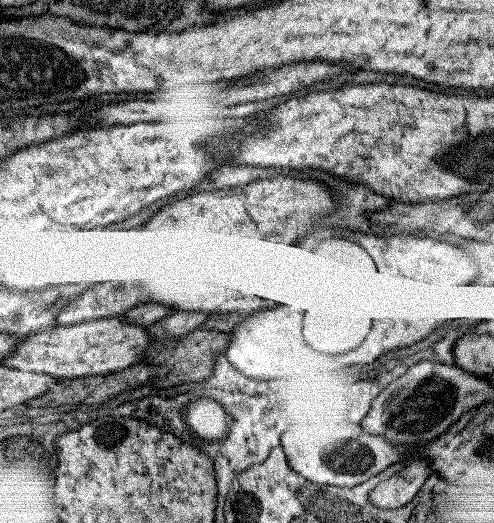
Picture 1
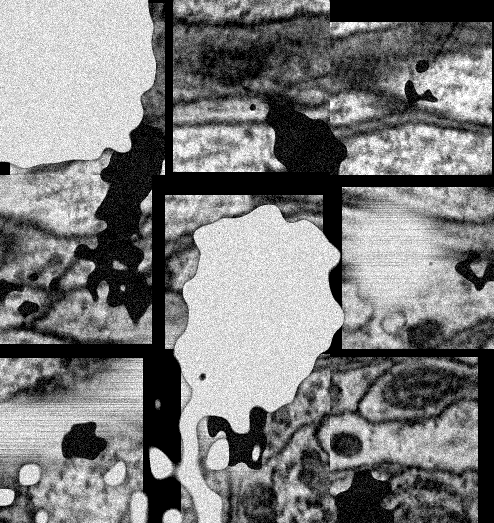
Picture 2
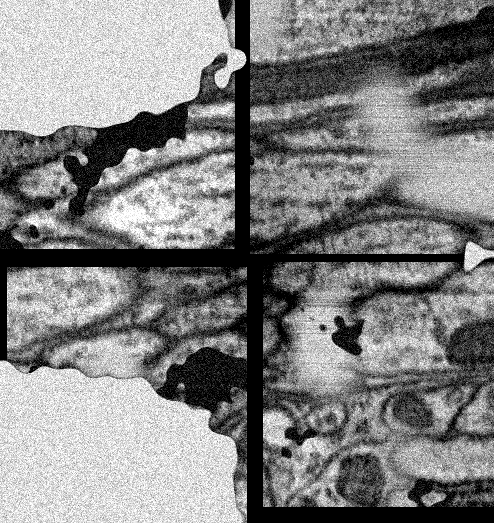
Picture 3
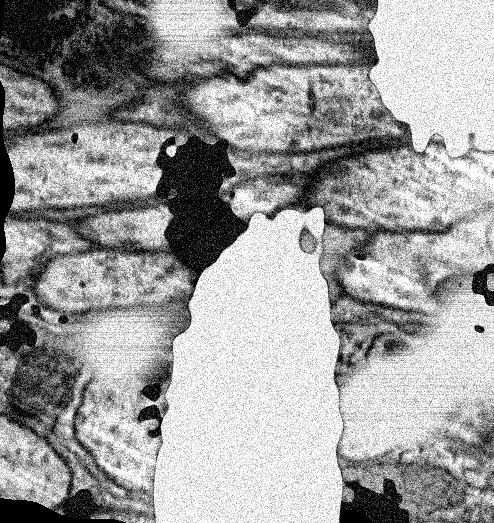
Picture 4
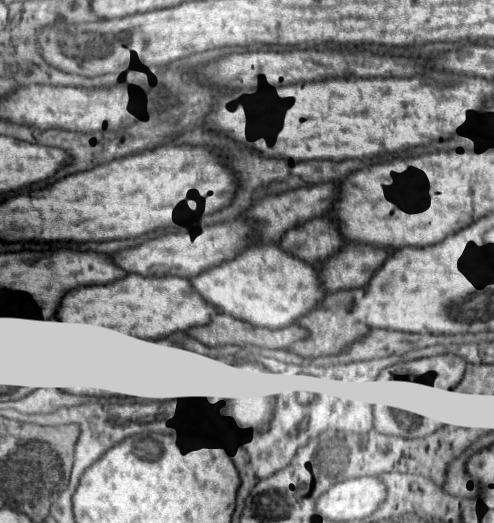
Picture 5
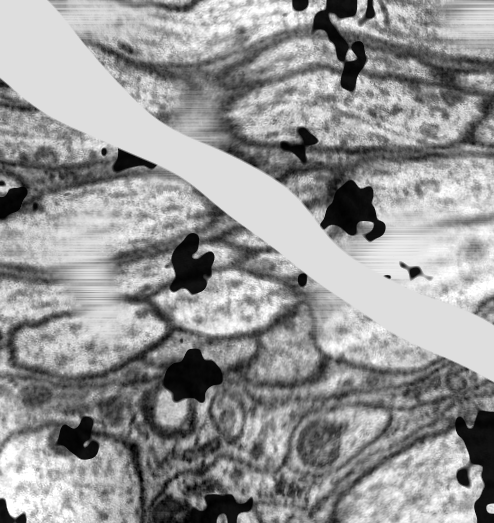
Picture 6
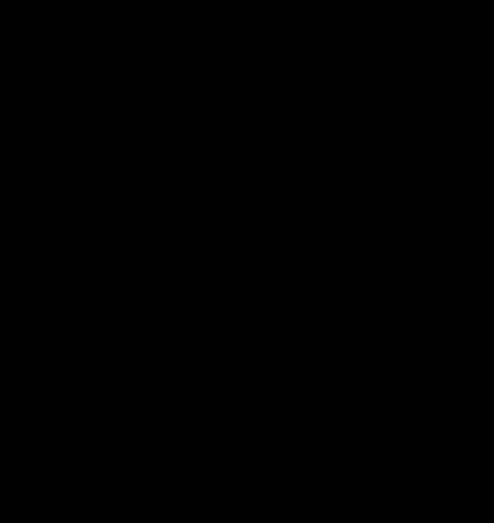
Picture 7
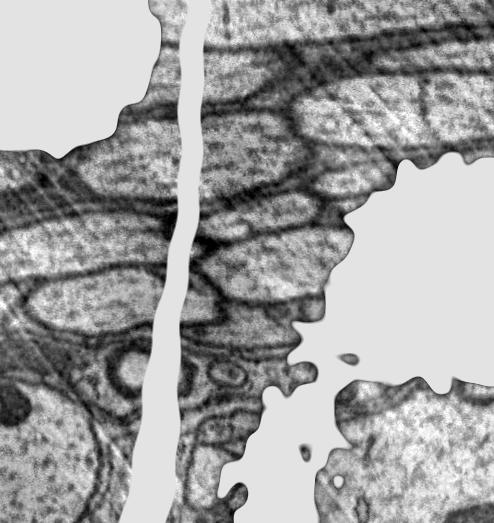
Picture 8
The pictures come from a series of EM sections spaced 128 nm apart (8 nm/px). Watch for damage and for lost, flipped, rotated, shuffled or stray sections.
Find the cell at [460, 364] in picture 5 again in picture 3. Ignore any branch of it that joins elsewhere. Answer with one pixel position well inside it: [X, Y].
[426, 413]

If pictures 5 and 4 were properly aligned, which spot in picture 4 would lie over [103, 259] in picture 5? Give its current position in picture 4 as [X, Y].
[116, 225]

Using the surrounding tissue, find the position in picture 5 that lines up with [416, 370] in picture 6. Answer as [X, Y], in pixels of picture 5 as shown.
[493, 328]

